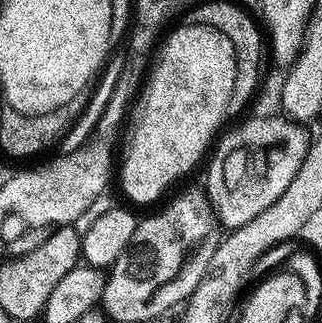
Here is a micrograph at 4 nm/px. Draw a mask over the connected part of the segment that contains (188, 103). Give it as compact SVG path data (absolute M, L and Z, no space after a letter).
M185 24L172 30L166 42L161 42L149 66L148 76L137 94L136 107L129 110L124 125L126 150L120 153L122 189L138 205L152 204L157 197L164 196L166 189L172 188L185 173L192 172L198 160L207 156L212 142L219 136L218 128L222 120L228 117L228 99L232 95L232 83L236 83L236 51L232 51L228 35L220 35L220 31L207 25Z

